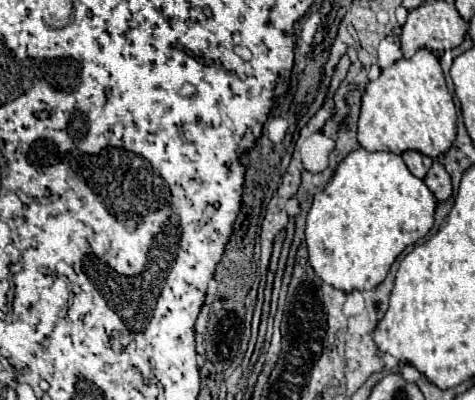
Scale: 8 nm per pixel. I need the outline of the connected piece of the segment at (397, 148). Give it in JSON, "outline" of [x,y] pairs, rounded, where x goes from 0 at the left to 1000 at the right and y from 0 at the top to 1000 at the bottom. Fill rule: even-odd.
{"outline":[[[884,120],[867,145],[829,155],[804,175],[796,200],[771,210],[754,300],[754,355],[762,370],[829,385],[880,375],[905,395],[922,395],[952,365],[956,345],[960,270],[939,220],[926,155],[905,125]]]}

